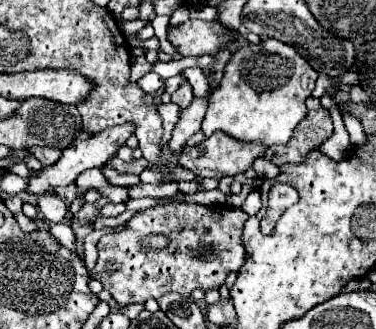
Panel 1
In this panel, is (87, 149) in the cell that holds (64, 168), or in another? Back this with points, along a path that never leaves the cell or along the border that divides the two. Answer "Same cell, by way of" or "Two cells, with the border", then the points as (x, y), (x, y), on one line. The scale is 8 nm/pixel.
Same cell, by way of (76, 157)

